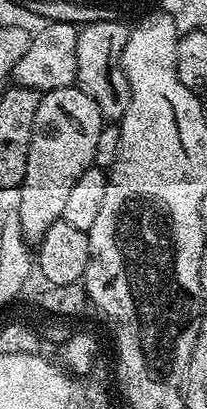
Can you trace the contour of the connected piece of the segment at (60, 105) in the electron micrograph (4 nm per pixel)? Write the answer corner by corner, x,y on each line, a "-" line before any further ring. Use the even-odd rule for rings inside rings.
77,87
43,92
39,96
36,116
32,119
32,139
28,143
28,167
16,193
16,216
27,245
39,246
50,225
62,220
64,203
72,187
76,187
76,179
95,164
102,126
104,120
96,103

